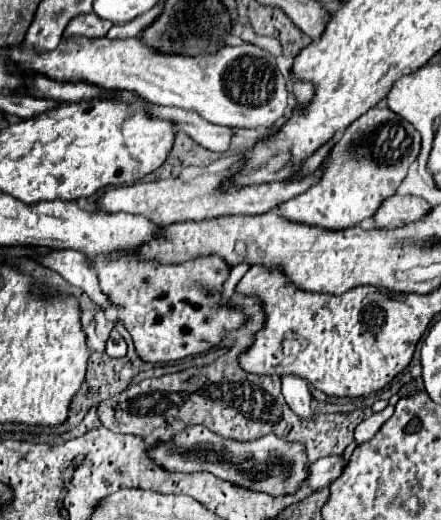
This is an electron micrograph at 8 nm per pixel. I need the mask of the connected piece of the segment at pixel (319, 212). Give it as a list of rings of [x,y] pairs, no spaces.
[[[372,107],[340,137],[342,139],[338,139],[322,167],[324,175],[320,183],[278,207],[286,219],[324,229],[346,229],[358,225],[362,219],[372,217],[384,199],[396,193],[410,163],[416,161],[420,153],[420,133],[388,109]]]

